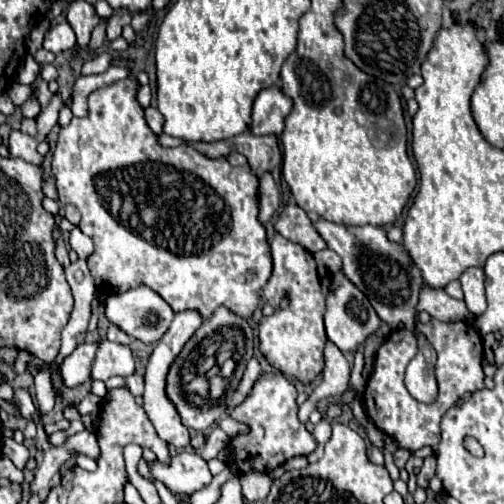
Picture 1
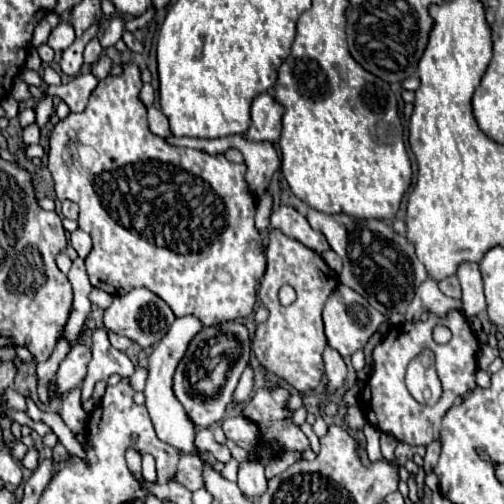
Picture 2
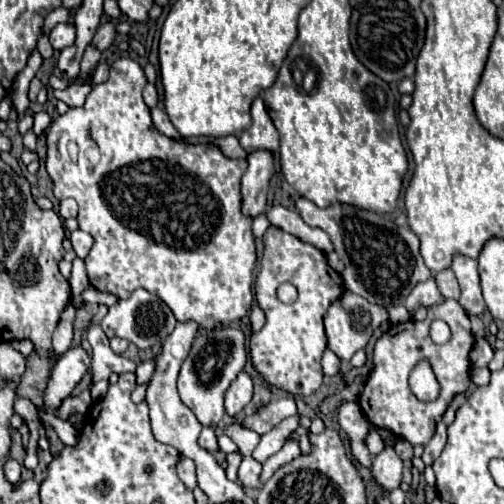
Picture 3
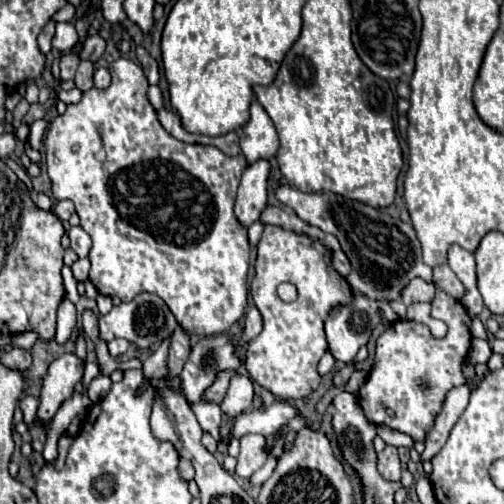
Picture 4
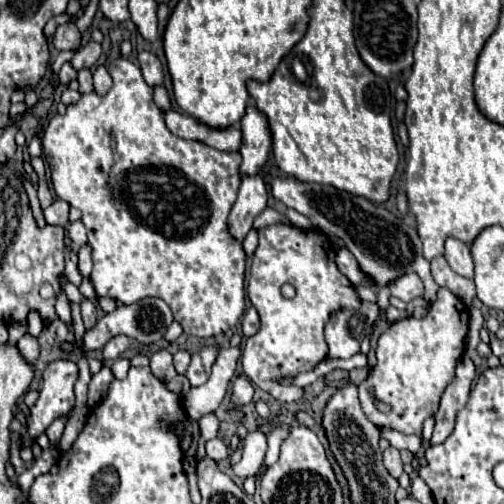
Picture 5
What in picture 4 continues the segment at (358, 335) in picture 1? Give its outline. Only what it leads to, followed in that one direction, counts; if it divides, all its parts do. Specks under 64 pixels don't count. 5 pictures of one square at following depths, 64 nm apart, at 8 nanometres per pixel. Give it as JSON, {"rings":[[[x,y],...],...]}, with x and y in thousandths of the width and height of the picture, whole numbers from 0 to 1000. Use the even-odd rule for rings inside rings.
{"rings":[[[702,587],[702,599],[690,607],[667,607],[655,615],[655,627],[643,641],[643,655],[651,679],[651,690],[667,714],[698,714],[718,683],[730,679],[742,647],[754,635],[786,639],[794,627],[774,611],[770,599],[746,599],[730,595],[726,587]]]}

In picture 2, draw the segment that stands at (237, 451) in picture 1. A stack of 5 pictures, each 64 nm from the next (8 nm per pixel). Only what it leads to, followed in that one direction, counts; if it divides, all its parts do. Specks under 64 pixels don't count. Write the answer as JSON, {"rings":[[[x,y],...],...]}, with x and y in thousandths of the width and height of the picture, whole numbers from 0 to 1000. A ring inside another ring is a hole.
{"rings":[[[520,770],[480,810],[480,825],[500,833],[520,873],[544,873],[556,893],[607,893],[615,889],[611,869],[599,853],[579,841],[579,817],[563,806],[575,782],[563,770]]]}

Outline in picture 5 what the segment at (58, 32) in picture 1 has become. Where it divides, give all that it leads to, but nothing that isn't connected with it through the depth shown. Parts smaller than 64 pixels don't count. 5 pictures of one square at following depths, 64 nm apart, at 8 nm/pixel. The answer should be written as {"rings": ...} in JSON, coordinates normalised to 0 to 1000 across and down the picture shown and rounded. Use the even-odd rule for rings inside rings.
{"rings":[[[147,44],[123,48],[111,56],[111,67],[103,71],[103,87],[111,99],[147,99],[159,91],[159,60]]]}

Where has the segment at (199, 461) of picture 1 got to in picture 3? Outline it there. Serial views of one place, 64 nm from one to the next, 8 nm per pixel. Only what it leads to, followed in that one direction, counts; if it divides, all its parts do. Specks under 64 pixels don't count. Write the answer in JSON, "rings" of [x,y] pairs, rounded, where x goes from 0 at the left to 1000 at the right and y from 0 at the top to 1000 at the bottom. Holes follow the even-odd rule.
{"rings":[[[361,909],[353,917],[353,944],[357,944],[357,952],[373,968],[385,968],[389,964],[389,937],[385,933],[389,933],[389,925],[385,925],[385,917],[377,909]]]}

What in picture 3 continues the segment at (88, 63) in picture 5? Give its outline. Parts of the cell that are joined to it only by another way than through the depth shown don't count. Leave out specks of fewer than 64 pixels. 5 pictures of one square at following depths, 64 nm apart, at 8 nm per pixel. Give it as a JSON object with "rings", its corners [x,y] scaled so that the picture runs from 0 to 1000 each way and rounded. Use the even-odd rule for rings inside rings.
{"rings":[[[214,44],[214,48],[206,48],[206,52],[198,52],[198,56],[194,56],[190,71],[183,75],[183,91],[187,91],[187,95],[194,95],[198,103],[206,103],[206,99],[222,87],[226,71],[230,71],[230,63],[226,63],[226,48],[222,48],[222,44]]]}

